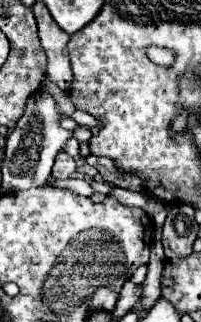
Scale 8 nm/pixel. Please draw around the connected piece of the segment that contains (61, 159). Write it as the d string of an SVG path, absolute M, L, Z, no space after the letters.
M59 152L53 166L53 178L69 178L73 172L75 172L75 160L69 154Z

